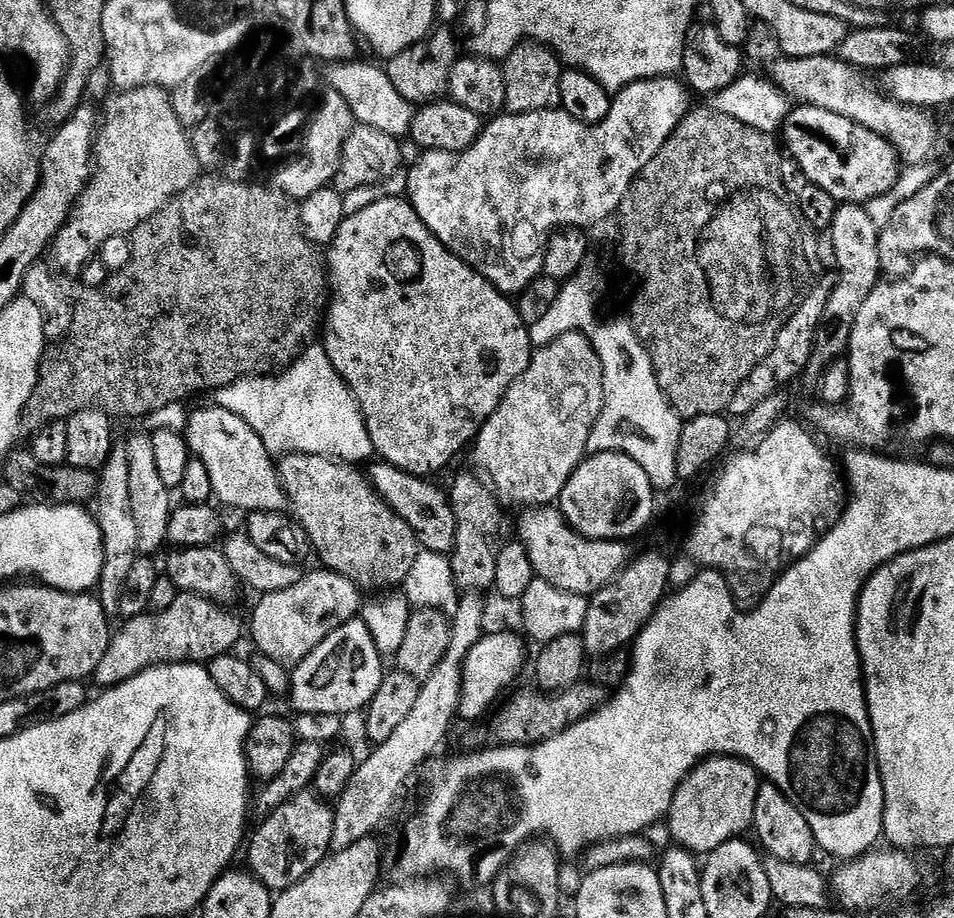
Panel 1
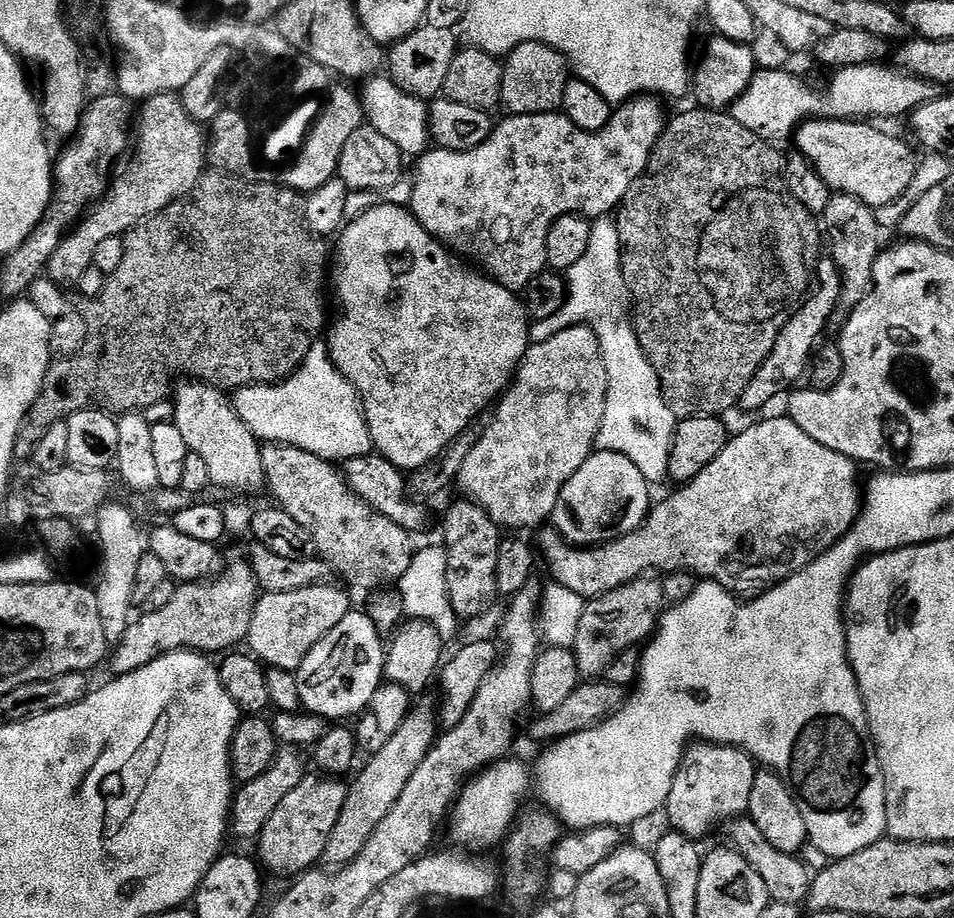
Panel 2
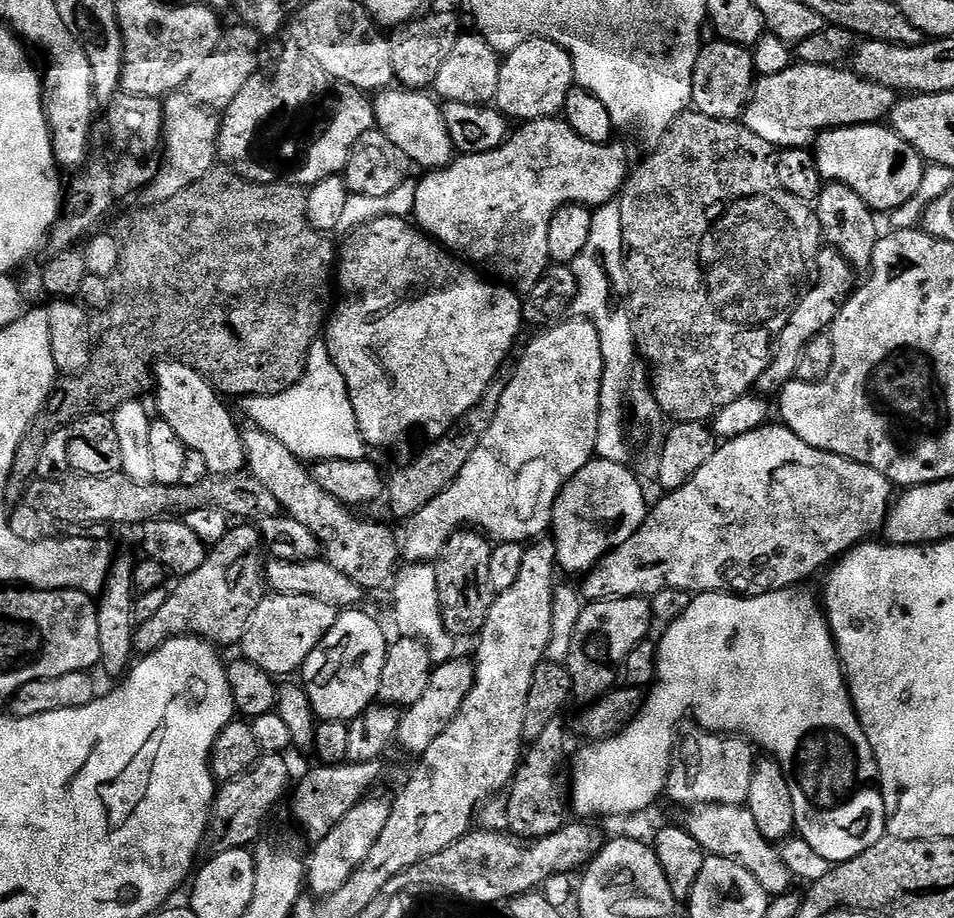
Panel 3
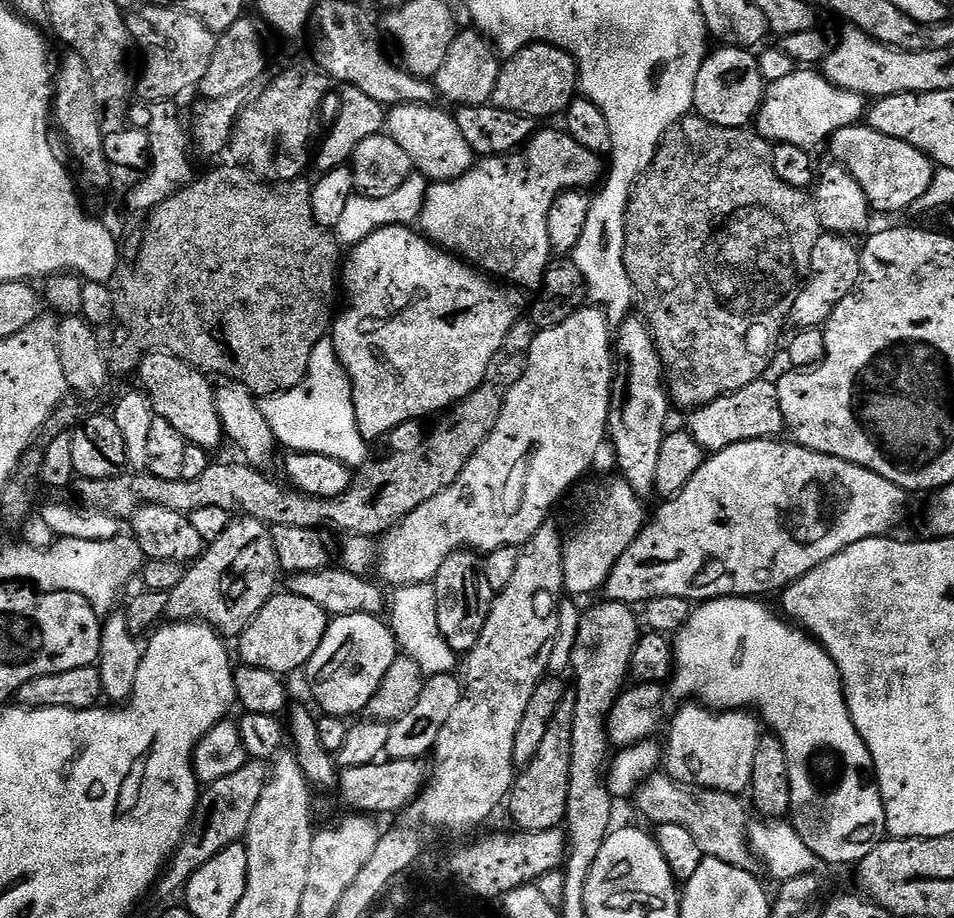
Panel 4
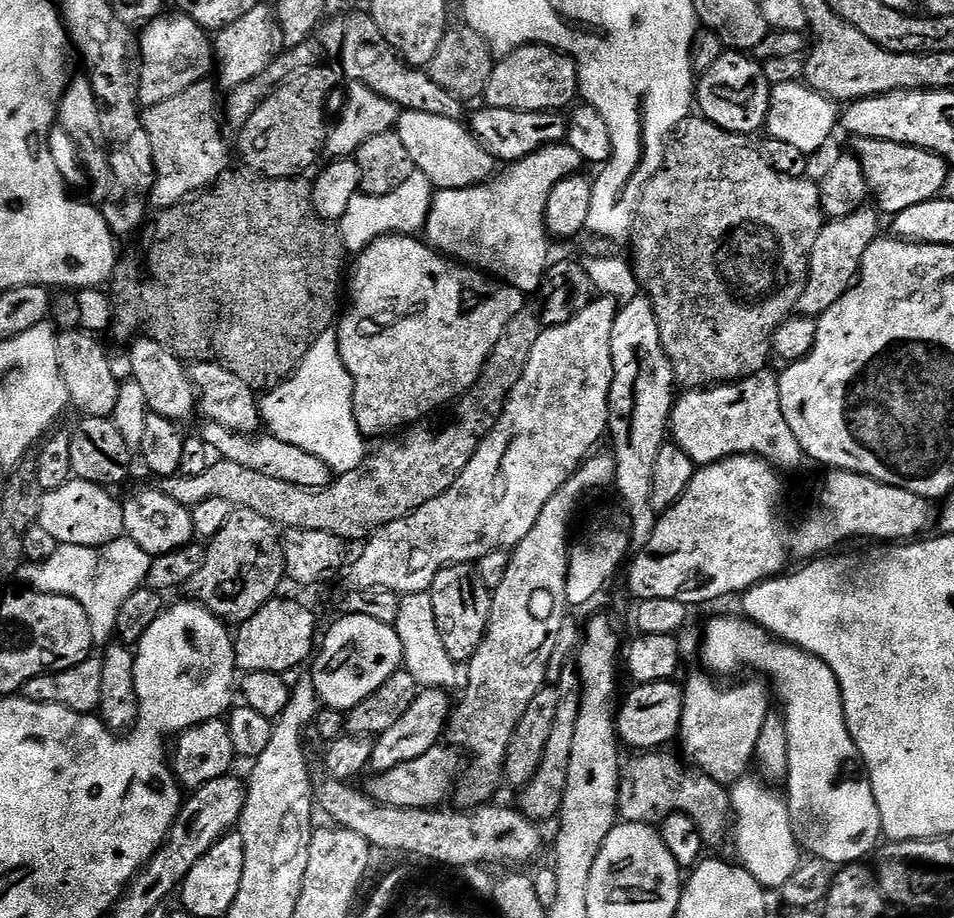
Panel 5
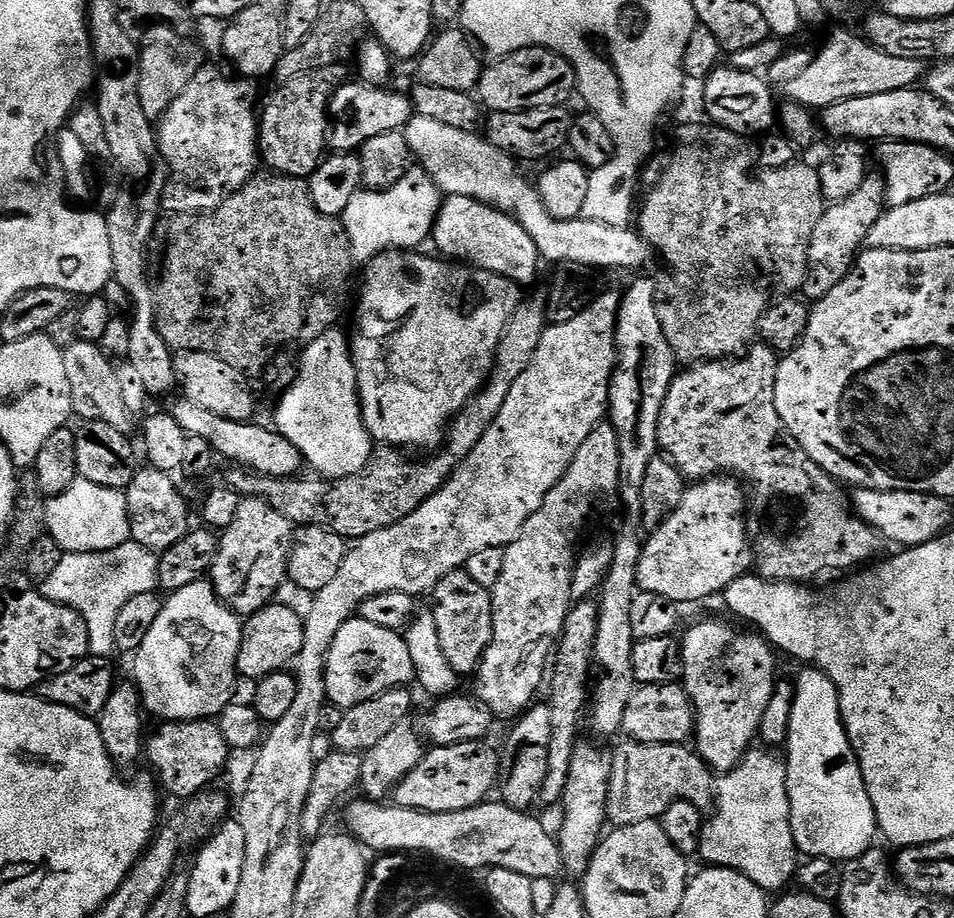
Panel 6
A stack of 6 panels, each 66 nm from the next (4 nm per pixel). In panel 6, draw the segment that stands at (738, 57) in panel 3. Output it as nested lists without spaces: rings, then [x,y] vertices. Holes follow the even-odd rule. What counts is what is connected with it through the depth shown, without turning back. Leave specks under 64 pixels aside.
[[[719,66],[709,73],[702,85],[704,108],[711,123],[741,134],[768,134],[773,131],[772,123],[778,120],[778,104],[776,108],[776,100],[772,97],[773,85],[763,75],[743,72],[731,66]]]

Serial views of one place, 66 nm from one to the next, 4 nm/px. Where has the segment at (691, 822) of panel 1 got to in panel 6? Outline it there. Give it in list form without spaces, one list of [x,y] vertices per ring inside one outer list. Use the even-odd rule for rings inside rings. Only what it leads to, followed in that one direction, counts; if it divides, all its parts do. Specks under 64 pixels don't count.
[[[704,620],[701,624],[694,625],[685,636],[682,636],[680,645],[684,663],[682,686],[688,691],[692,706],[696,709],[694,748],[699,752],[705,764],[720,774],[736,767],[753,747],[752,739],[754,741],[757,739],[762,726],[762,716],[767,706],[770,705],[771,696],[775,693],[778,681],[777,653],[763,636],[751,635],[739,636],[730,625],[723,624],[720,620]]]

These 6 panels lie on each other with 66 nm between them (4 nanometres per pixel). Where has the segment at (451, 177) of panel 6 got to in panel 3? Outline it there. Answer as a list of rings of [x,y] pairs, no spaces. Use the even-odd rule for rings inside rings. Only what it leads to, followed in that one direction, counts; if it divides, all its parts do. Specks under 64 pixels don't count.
[[[403,86],[385,88],[382,92],[375,93],[372,109],[376,115],[376,128],[413,165],[416,164],[420,170],[431,170],[442,168],[454,159],[454,149],[450,140],[450,134],[446,130],[446,122],[441,105],[424,90],[409,90]]]

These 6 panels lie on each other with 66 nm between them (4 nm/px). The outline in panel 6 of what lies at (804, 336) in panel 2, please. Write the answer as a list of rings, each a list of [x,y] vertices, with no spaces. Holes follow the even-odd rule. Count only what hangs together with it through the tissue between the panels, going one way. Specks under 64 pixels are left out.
[[[880,174],[868,175],[862,186],[858,186],[858,190],[850,194],[850,198],[829,203],[825,207],[810,238],[808,277],[805,278],[802,289],[805,301],[815,302],[822,299],[826,294],[830,294],[830,290],[834,290],[834,286],[838,286],[838,282],[842,282],[842,278],[846,278],[846,274],[856,263],[858,253],[865,247],[870,226],[878,222],[885,210],[886,185],[883,175]]]

